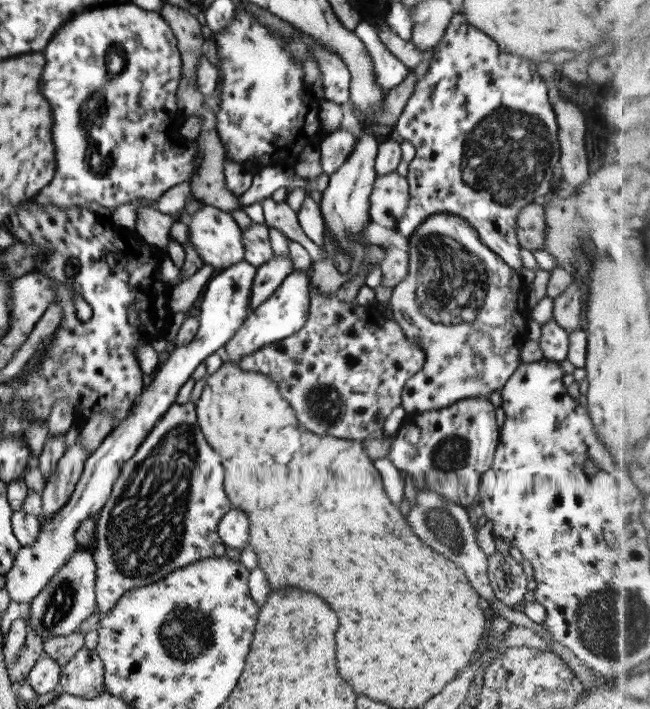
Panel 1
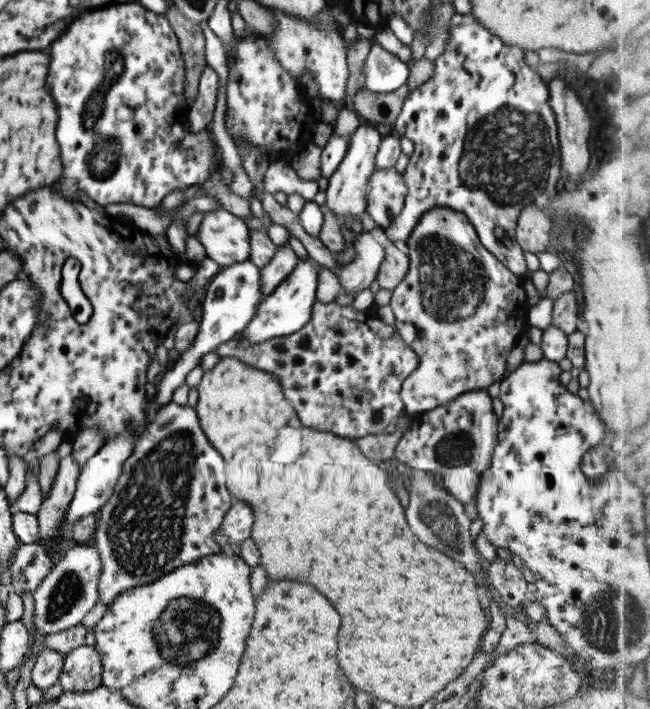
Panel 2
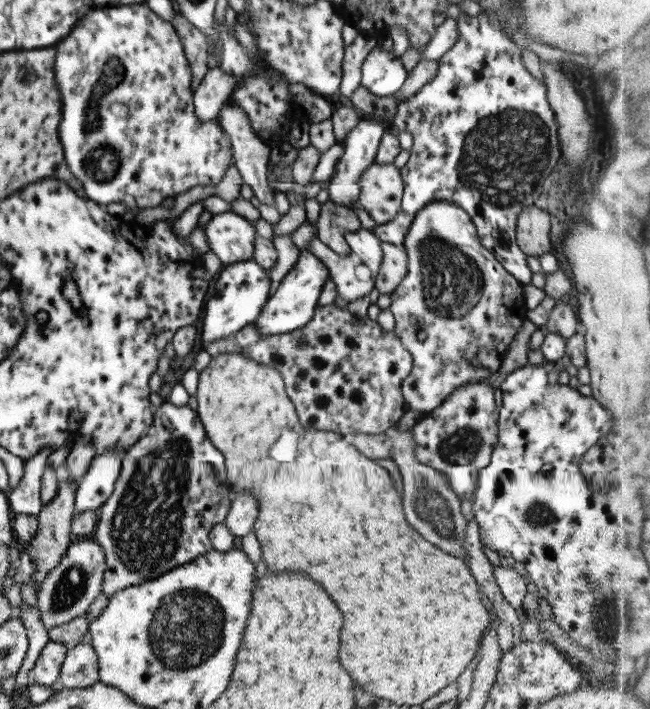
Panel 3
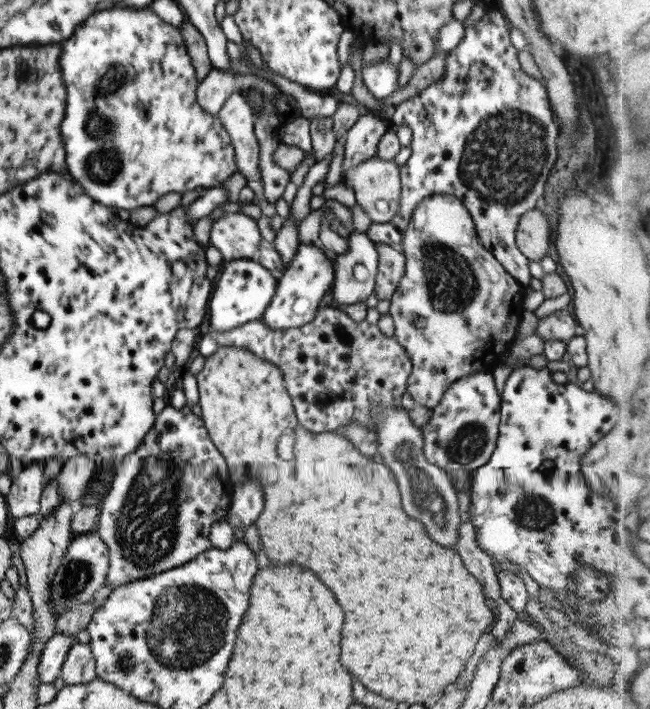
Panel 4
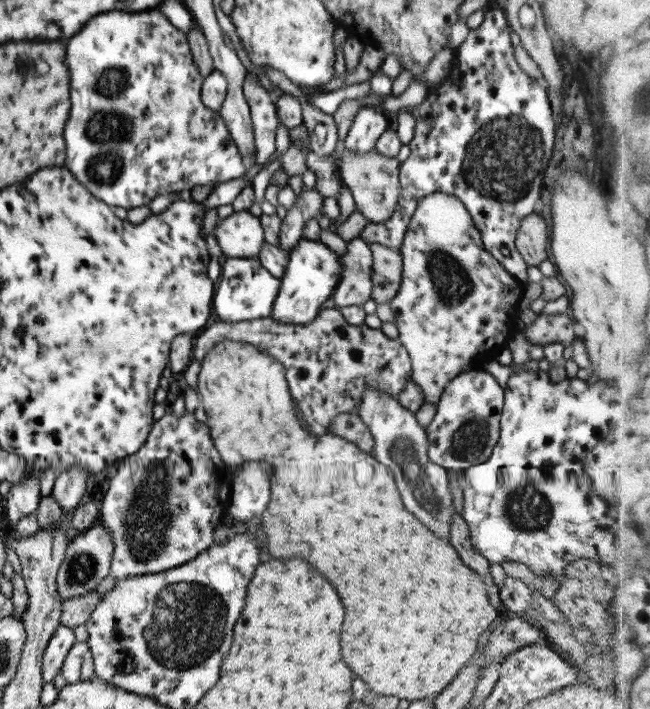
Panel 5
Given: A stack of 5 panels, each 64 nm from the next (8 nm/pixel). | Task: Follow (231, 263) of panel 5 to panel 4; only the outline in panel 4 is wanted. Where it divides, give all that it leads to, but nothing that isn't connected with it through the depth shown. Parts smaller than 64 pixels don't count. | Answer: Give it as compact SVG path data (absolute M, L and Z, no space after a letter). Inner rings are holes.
M256 259L224 261L212 282L207 308L206 329L227 332L231 328L253 320L259 320L275 292L276 279L273 273L263 268Z

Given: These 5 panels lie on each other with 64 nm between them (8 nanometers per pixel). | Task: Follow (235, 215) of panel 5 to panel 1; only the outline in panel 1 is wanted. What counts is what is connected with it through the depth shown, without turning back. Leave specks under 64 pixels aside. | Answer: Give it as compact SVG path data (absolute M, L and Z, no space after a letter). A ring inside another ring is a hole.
M203 204L193 212L185 222L187 223L187 241L201 258L202 264L209 264L217 271L227 268L243 259L243 244L241 244L240 232L237 224L228 212L217 210L213 205Z

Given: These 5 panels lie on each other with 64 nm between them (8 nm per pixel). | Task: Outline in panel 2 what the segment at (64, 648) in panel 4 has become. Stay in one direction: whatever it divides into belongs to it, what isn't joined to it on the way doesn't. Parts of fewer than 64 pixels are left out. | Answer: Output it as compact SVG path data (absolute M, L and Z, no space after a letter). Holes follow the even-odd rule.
M43 648L36 655L29 678L31 678L31 685L42 692L58 682L63 658L47 648Z

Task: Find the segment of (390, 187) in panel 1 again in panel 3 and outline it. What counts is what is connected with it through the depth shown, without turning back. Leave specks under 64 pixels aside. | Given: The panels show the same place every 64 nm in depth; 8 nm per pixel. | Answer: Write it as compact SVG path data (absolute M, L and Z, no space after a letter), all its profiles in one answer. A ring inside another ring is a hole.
M371 164L355 183L359 185L359 204L373 219L375 226L386 224L395 218L400 209L403 181L393 164Z

